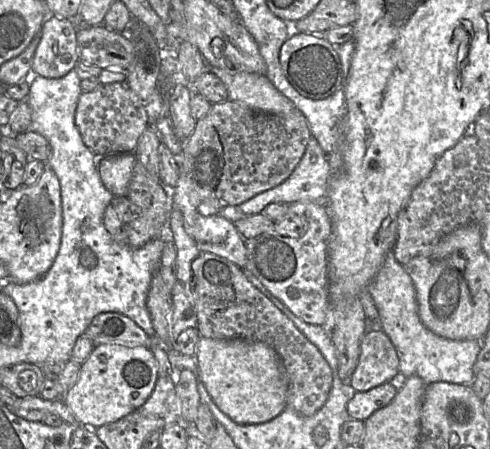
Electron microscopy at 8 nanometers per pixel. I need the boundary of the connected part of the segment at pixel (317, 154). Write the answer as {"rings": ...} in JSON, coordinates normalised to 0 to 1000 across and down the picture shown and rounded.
{"rings":[[[635,303],[622,339],[592,392],[569,412],[533,428],[518,439],[490,452],[484,463],[496,479],[535,472],[553,450],[592,454],[604,448],[667,452],[667,421],[671,399],[671,361],[649,314]]]}

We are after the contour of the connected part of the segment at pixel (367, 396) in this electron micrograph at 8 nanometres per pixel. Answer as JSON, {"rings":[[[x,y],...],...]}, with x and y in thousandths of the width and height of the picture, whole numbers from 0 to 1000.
{"rings":[[[790,851],[751,871],[727,873],[708,902],[714,933],[745,940],[763,918],[796,900],[810,871],[800,851]]]}

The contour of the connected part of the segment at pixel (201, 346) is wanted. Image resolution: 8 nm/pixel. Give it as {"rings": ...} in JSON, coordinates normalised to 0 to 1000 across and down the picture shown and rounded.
{"rings":[[[408,751],[398,800],[402,829],[427,882],[486,944],[541,942],[584,909],[586,840],[565,786],[537,762]]]}

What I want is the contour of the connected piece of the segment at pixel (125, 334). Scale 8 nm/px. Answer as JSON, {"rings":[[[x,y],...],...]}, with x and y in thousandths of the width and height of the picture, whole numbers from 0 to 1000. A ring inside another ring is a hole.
{"rings":[[[212,695],[194,704],[173,735],[192,766],[249,766],[304,773],[308,753],[257,702]]]}

